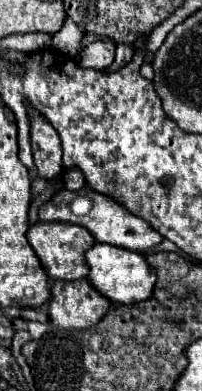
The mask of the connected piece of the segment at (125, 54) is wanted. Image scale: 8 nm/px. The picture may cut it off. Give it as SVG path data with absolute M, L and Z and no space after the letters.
M118 45L116 47L116 59L114 59L114 63L108 69L104 69L104 73L112 73L112 71L118 71L120 67L128 65L132 55L134 55L134 47L132 45Z

